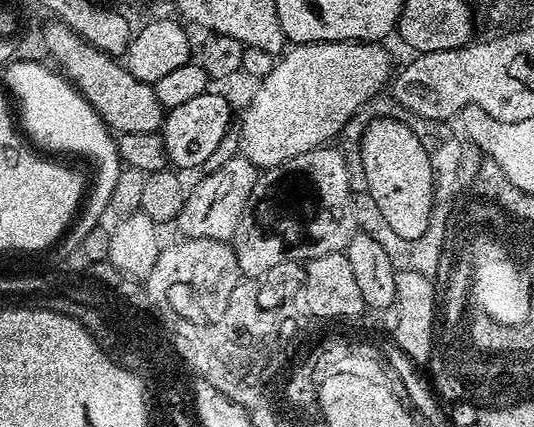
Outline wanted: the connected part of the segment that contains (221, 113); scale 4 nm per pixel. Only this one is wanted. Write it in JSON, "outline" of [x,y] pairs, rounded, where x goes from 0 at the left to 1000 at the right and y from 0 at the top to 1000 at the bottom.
{"outline":[[[401,211],[371,220],[371,230],[341,239],[341,248],[313,255],[307,286],[296,302],[296,328],[305,337],[313,382],[330,398],[378,391],[410,351],[434,272],[438,281],[438,255],[423,239],[423,230]]]}

